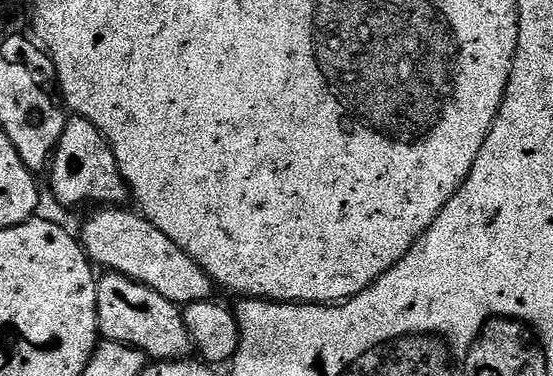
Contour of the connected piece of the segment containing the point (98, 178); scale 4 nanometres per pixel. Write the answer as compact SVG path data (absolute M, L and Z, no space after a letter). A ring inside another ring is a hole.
M72 116L65 121L56 153L52 155L51 174L52 194L64 206L116 208L130 198L128 184L120 174L111 146L100 130L84 118Z

